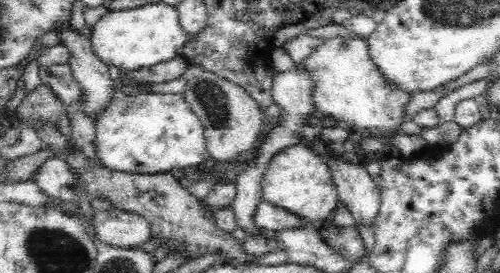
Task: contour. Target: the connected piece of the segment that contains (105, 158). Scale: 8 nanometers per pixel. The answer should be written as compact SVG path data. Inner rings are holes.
M147 92L146 94L118 95L109 101L107 109L101 111L97 123L97 150L102 166L106 169L135 173L135 174L165 174L172 169L199 166L202 162L209 160L207 152L204 129L199 116L193 112L191 104L185 100L182 93Z

